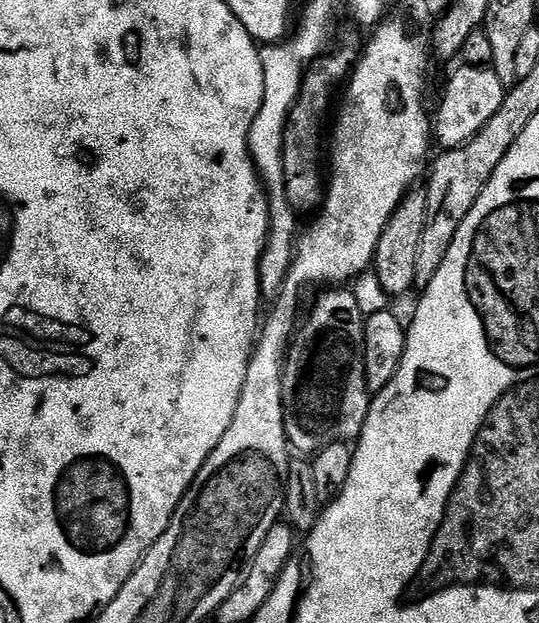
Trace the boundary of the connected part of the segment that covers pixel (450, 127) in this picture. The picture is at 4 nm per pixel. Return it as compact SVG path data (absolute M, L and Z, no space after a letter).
M461 64L448 77L440 106L434 109L434 141L441 150L457 149L466 144L490 119L494 119L498 107L502 107L506 86L491 67L474 67Z

